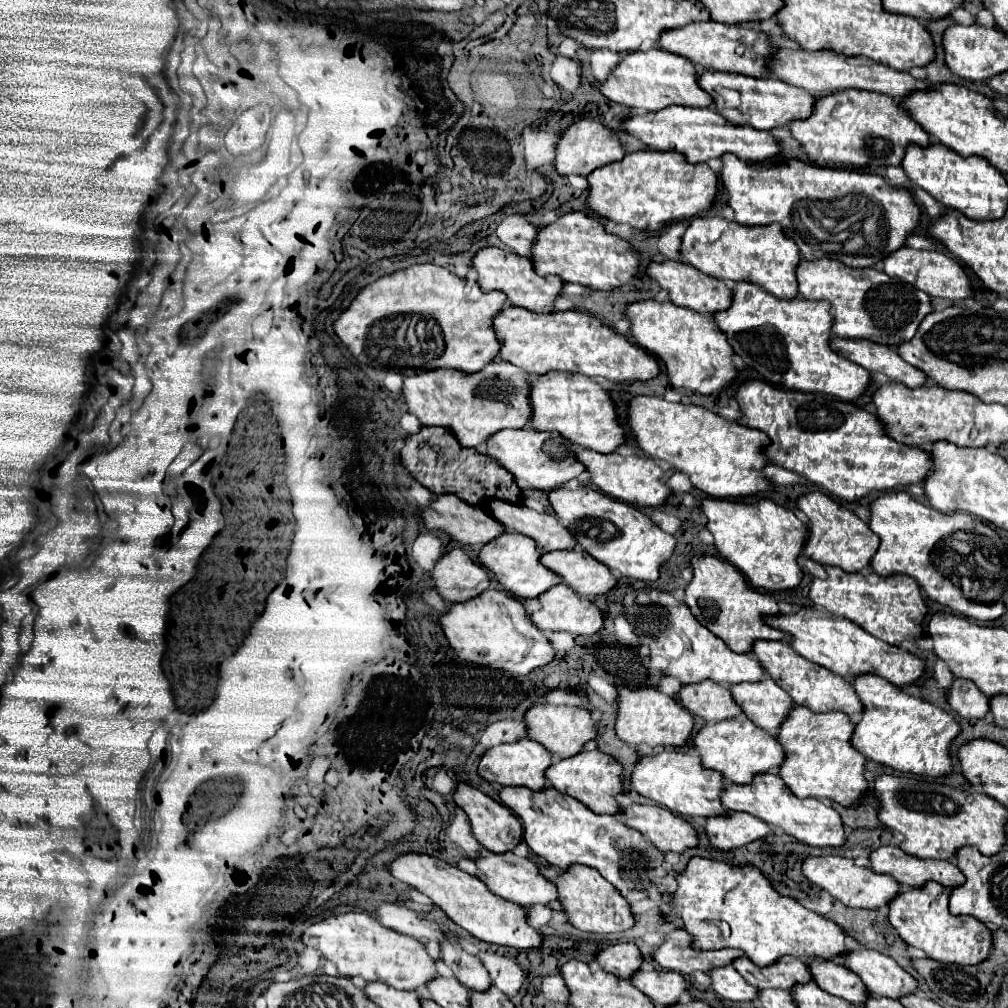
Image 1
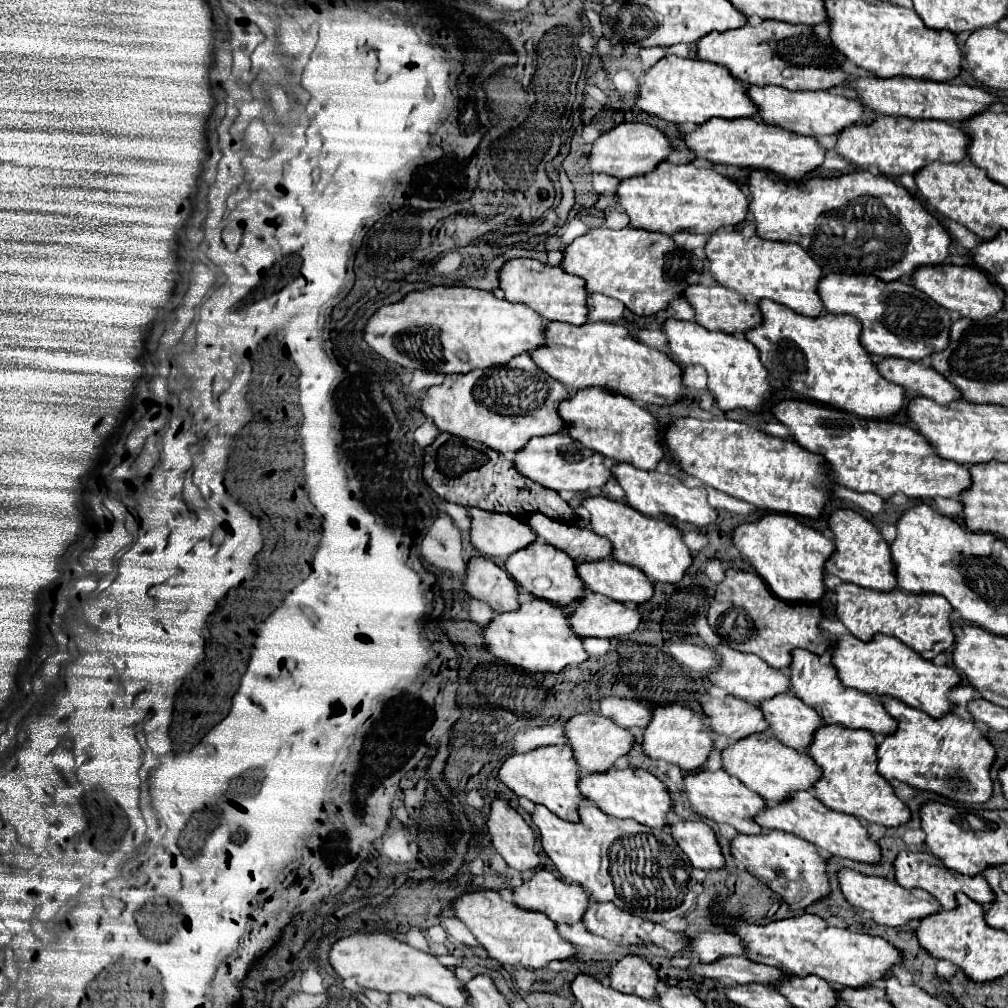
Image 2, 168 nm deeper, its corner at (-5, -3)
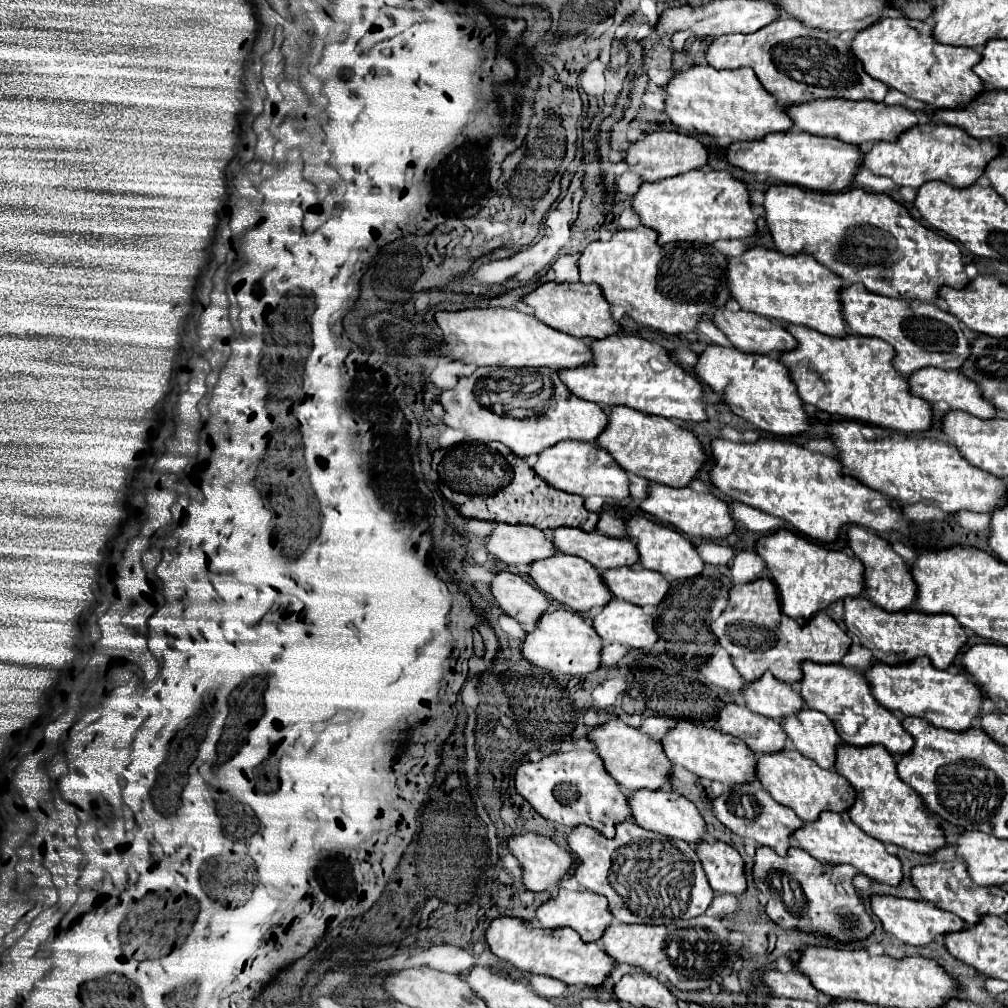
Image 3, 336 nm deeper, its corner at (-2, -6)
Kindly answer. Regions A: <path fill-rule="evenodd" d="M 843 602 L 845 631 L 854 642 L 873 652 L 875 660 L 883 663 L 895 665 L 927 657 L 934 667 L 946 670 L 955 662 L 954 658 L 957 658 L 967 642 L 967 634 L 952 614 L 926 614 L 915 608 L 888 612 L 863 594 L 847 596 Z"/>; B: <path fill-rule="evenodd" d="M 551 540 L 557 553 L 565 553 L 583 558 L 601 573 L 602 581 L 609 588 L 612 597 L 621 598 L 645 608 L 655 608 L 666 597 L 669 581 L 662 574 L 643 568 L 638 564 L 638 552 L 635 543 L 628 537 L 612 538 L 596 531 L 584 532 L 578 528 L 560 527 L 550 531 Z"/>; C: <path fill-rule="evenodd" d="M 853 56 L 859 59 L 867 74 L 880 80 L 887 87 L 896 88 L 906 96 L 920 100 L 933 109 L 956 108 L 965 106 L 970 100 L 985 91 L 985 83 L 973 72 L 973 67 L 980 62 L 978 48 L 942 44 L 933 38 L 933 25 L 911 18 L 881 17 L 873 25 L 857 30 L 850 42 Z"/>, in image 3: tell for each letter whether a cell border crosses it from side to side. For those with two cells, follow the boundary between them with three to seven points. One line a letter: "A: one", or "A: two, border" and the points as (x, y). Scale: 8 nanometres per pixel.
A: one
B: two, border (636, 563), (609, 567), (600, 572)
C: one

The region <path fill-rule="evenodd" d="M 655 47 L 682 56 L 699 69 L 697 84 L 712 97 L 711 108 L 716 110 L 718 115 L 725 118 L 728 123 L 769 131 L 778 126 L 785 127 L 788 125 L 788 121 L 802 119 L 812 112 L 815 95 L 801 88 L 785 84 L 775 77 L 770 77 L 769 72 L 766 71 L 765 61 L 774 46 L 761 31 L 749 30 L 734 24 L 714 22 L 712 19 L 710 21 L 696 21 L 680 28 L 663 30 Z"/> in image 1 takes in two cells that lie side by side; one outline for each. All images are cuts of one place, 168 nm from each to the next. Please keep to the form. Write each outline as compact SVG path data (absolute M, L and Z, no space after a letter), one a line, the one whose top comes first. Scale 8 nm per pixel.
M696 21L680 28L663 30L655 47L682 56L699 71L723 71L753 77L768 77L765 61L773 44L761 31L749 30L734 24L710 21Z
M701 71L697 84L712 97L711 108L719 116L736 125L746 125L756 130L769 131L778 126L785 127L788 121L809 116L815 95L801 88L792 87L775 77L753 77L723 71Z

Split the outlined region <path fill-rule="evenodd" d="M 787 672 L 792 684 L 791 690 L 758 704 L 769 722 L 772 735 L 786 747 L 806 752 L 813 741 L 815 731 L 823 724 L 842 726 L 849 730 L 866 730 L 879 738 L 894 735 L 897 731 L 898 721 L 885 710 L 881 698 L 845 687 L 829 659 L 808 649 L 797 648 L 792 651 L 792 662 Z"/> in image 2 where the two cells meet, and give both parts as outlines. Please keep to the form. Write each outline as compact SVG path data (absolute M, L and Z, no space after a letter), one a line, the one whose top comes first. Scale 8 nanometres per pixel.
M797 648L792 651L792 662L787 672L792 684L791 690L805 704L812 706L817 711L824 724L842 726L849 730L866 730L873 732L879 738L894 735L897 731L898 721L895 721L885 710L881 698L861 690L845 687L829 659L808 649Z
M793 690L776 695L758 707L769 722L772 735L794 751L806 752L815 731L824 724L817 711L805 704Z

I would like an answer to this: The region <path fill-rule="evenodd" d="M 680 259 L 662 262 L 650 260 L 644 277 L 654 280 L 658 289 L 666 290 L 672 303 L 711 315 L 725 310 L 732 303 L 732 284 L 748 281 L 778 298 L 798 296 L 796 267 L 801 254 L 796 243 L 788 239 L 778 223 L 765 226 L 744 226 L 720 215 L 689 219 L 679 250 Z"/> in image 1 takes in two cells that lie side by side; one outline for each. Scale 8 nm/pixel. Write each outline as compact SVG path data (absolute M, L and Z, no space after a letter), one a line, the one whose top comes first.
M697 215L689 219L679 255L680 260L696 270L730 284L748 281L761 286L764 291L778 298L791 299L798 296L795 270L802 257L796 243L785 236L778 223L744 226L720 215Z
M650 260L645 271L644 277L654 280L658 289L666 290L672 303L691 308L700 314L711 315L719 310L725 310L732 303L732 284L720 278L707 276L683 260Z

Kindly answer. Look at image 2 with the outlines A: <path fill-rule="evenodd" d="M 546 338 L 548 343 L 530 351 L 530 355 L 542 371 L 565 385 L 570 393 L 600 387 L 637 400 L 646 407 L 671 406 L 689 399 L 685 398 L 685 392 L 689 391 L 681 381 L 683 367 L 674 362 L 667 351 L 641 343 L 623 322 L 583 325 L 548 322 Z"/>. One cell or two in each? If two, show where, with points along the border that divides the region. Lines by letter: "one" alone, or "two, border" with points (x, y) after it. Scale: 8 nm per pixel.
A: one

